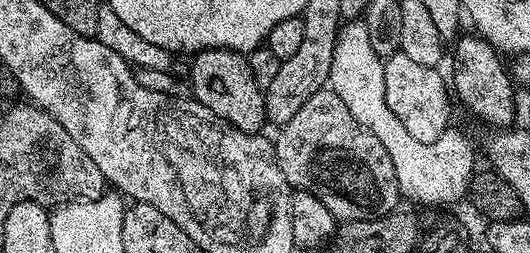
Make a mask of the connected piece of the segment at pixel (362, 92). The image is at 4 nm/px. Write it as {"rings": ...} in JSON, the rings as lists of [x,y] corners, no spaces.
{"rings":[[[350,19],[340,25],[328,87],[343,98],[343,106],[351,110],[357,121],[383,142],[383,150],[387,150],[395,166],[395,178],[404,199],[417,204],[453,204],[464,198],[465,191],[470,191],[475,175],[473,148],[463,133],[447,130],[435,142],[419,142],[419,138],[411,138],[403,122],[391,114],[385,97],[385,60],[375,54],[364,19]]]}

